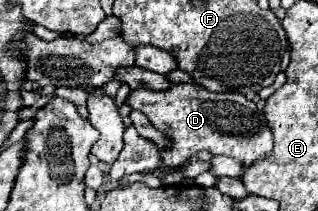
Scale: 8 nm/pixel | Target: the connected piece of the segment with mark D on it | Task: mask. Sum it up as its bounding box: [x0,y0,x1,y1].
[125,84,273,166]

